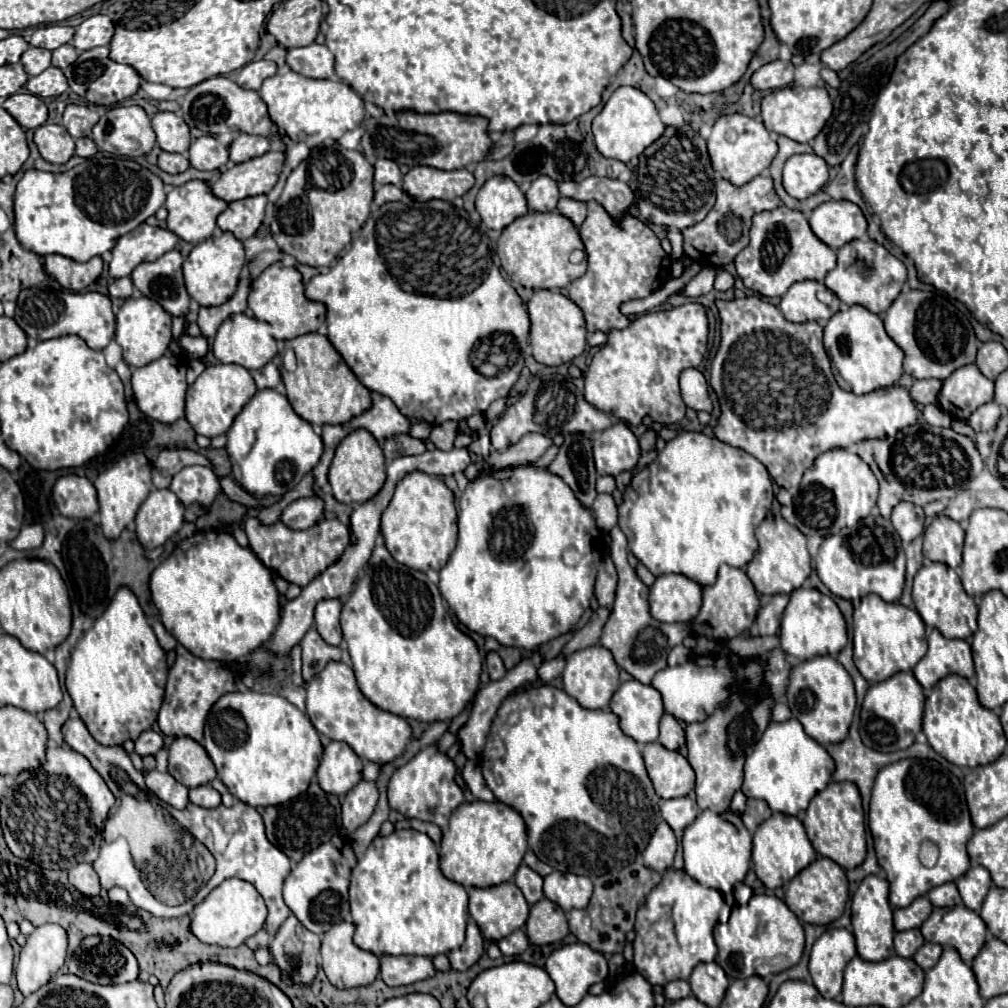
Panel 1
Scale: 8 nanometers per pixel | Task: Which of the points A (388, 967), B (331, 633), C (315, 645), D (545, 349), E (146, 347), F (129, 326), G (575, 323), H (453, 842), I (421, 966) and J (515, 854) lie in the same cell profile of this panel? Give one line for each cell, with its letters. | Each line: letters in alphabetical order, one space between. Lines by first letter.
A I
B
C
D G
E F
H J

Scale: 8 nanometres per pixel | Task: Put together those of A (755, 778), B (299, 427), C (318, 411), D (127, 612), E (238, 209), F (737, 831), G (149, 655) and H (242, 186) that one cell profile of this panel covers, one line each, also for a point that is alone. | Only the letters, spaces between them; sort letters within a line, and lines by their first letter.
A
B
C
D G
E
F
H

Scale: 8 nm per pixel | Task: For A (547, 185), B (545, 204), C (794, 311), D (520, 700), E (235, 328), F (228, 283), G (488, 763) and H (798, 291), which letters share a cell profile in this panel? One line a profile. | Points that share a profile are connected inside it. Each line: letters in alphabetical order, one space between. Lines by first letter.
A B
C H
D G
E
F

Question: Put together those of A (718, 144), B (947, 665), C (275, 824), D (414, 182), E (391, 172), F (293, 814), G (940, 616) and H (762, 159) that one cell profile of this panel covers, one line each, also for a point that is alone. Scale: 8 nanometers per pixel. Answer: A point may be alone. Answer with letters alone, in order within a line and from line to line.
A H
B
C F
D
E
G

